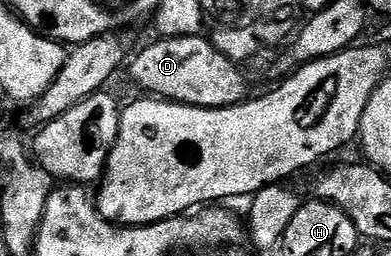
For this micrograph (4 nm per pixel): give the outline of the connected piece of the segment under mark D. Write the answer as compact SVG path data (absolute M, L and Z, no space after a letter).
M193 34L183 38L158 38L151 46L146 46L138 55L133 55L128 71L139 86L139 91L150 96L157 96L171 102L182 102L185 106L203 106L204 108L224 108L237 106L239 102L247 101L246 78L241 74L239 63L225 58L215 48L211 39L206 36Z

